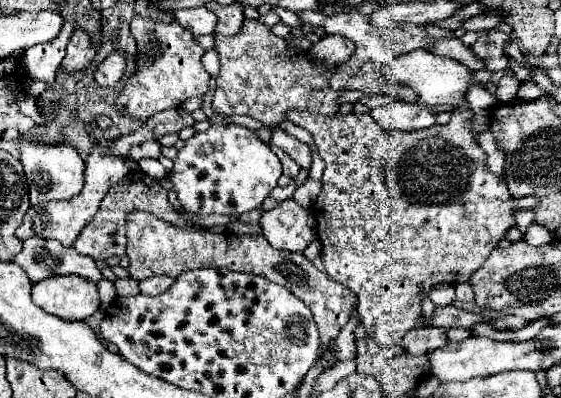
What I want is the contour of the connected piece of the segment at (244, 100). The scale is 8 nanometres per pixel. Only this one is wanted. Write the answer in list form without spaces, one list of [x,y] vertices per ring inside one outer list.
[[[245,20],[243,28],[235,36],[217,36],[217,54],[221,62],[221,72],[219,78],[215,80],[215,96],[213,96],[213,110],[219,116],[233,116],[233,114],[243,114],[259,120],[265,126],[277,126],[279,122],[287,120],[285,114],[287,110],[309,110],[313,114],[337,114],[339,102],[337,98],[341,92],[331,90],[327,86],[329,76],[333,74],[333,68],[319,66],[311,62],[301,50],[291,50],[287,42],[275,34],[271,34],[269,26],[261,24],[259,20]]]

